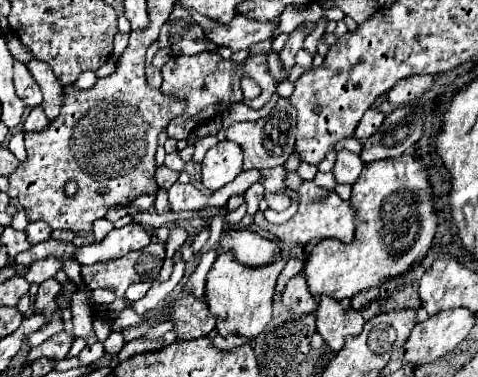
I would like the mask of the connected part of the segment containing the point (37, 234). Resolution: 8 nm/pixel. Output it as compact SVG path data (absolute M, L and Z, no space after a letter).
M35 221L35 223L29 223L27 225L25 233L27 233L29 243L41 243L41 241L47 241L49 239L51 227L47 223L43 223L43 221Z

